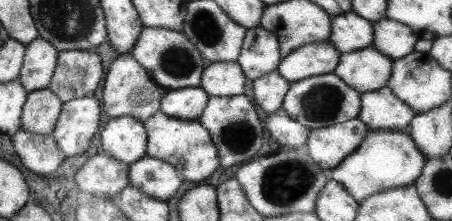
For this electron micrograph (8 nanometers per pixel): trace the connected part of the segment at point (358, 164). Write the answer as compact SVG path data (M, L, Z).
M369 130L358 147L333 169L323 171L326 180L335 180L359 203L374 193L412 185L422 172L425 156L403 131Z

